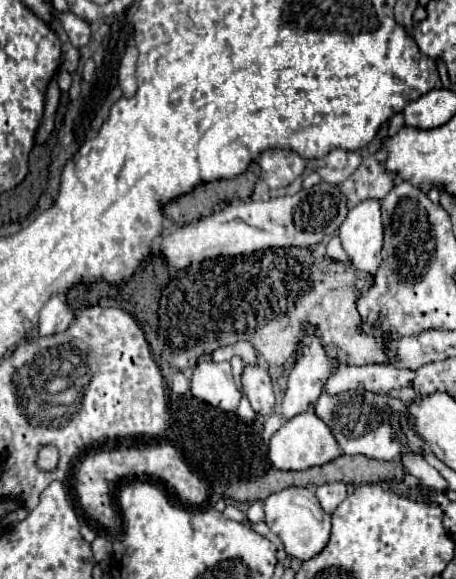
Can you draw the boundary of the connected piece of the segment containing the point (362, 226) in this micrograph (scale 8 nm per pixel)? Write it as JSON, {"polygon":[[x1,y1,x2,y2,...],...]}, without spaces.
{"polygon":[[367,198,353,206,339,228,339,236,355,268,369,274,377,272,377,268,381,266,383,248,381,200]]}

